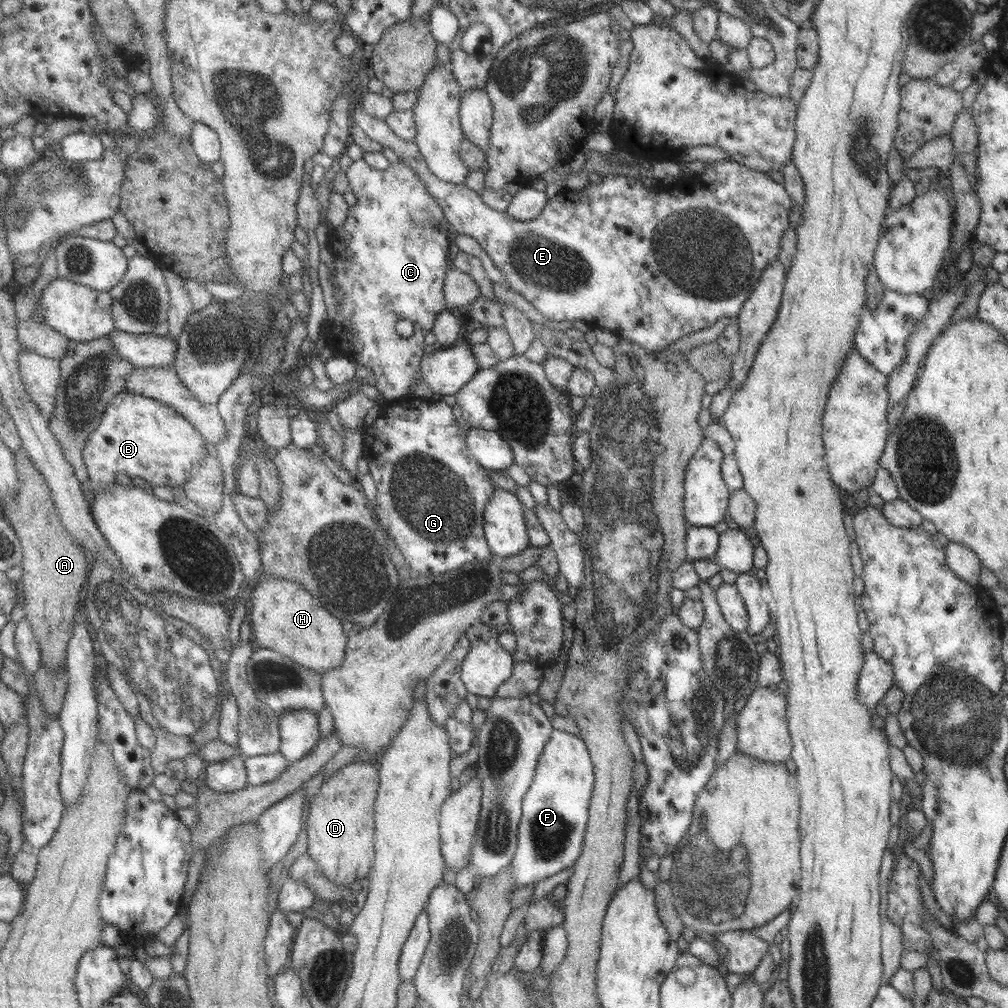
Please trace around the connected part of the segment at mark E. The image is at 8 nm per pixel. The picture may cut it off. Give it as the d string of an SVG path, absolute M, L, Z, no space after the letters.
M353 103L351 106L353 122L375 142L379 142L384 147L393 148L395 152L403 158L417 174L419 178L425 182L427 190L437 198L439 206L445 210L445 214L454 227L454 231L472 236L485 248L495 265L505 272L507 284L518 294L521 294L527 301L547 318L547 320L583 320L587 325L597 324L599 328L610 330L615 336L621 339L627 339L638 344L648 351L663 351L667 344L675 342L678 338L688 335L691 332L701 330L713 325L718 318L737 316L739 309L749 296L751 290L759 282L761 272L771 263L778 260L779 239L783 236L785 228L789 226L789 210L791 210L792 200L785 192L784 186L777 183L776 179L770 177L766 173L751 170L735 161L719 160L719 162L705 162L704 170L700 176L685 176L683 184L679 184L679 190L685 192L685 196L669 196L669 192L659 190L653 194L653 190L649 187L645 188L637 179L629 175L605 175L601 181L597 183L588 183L587 186L579 190L565 188L561 190L555 197L548 200L546 207L539 218L535 220L517 220L508 212L501 212L491 208L489 204L481 196L481 191L471 190L463 184L453 184L453 182L445 182L441 180L429 168L429 164L425 160L417 141L404 140L399 134L396 134L386 120L380 120L371 113L363 110L360 104Z

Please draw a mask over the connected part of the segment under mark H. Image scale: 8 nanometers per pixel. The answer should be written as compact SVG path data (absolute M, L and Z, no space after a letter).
M262 578L253 587L250 626L256 645L271 648L271 650L280 652L283 656L289 656L295 662L303 664L307 668L313 668L324 675L325 672L339 668L345 662L349 634L343 630L345 626L343 626L341 618L335 617L310 593L303 584L287 580L287 578Z

